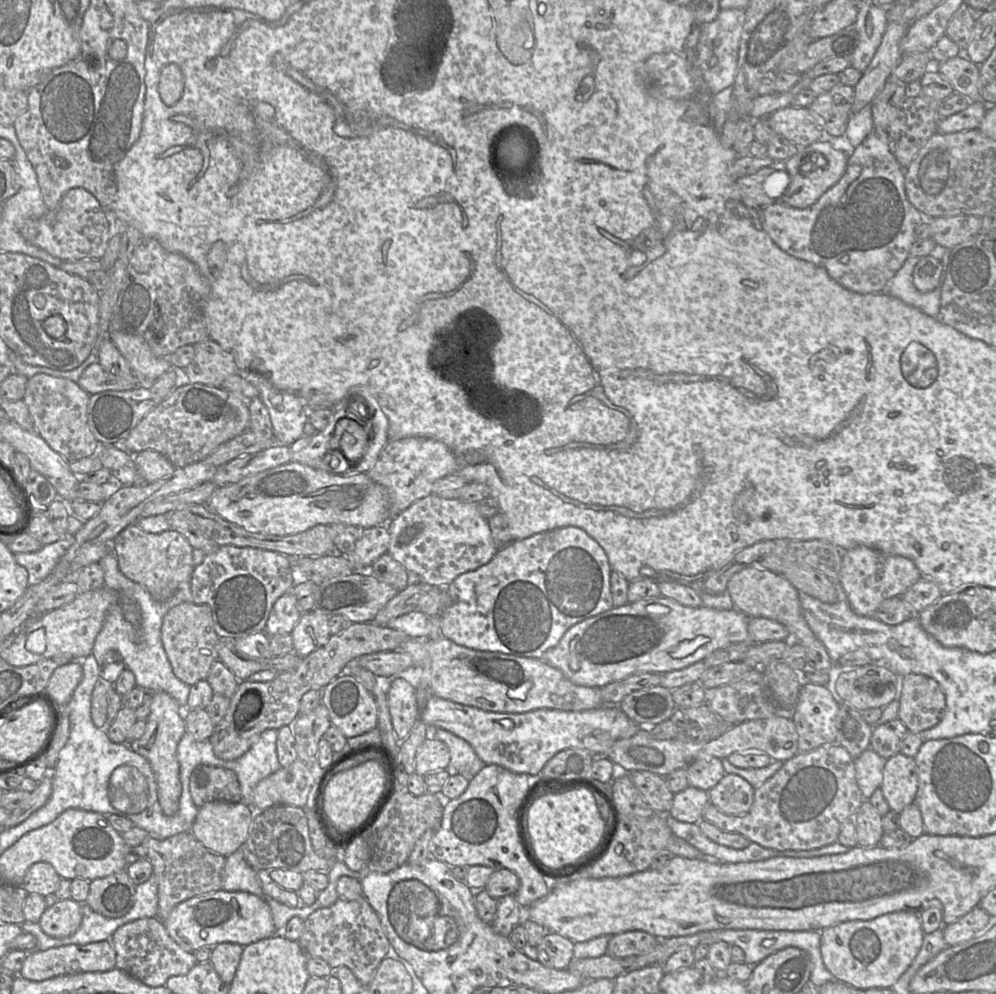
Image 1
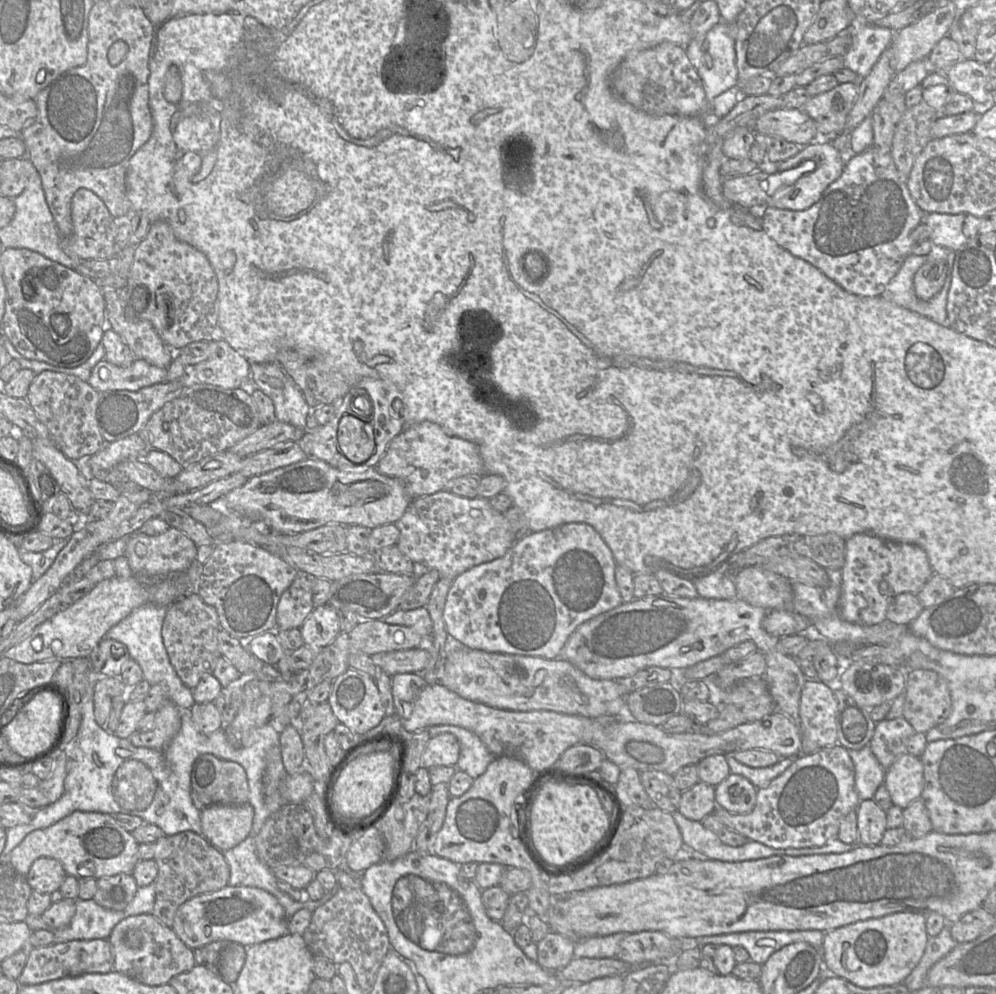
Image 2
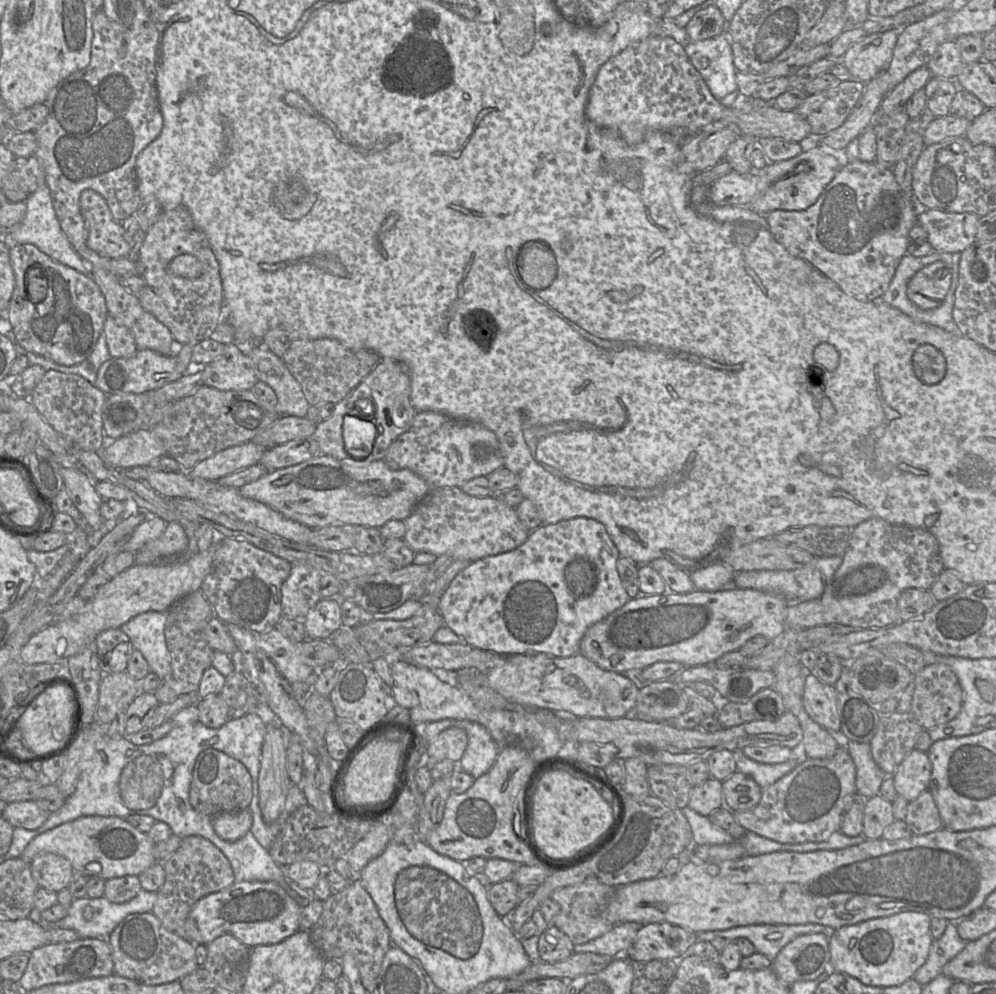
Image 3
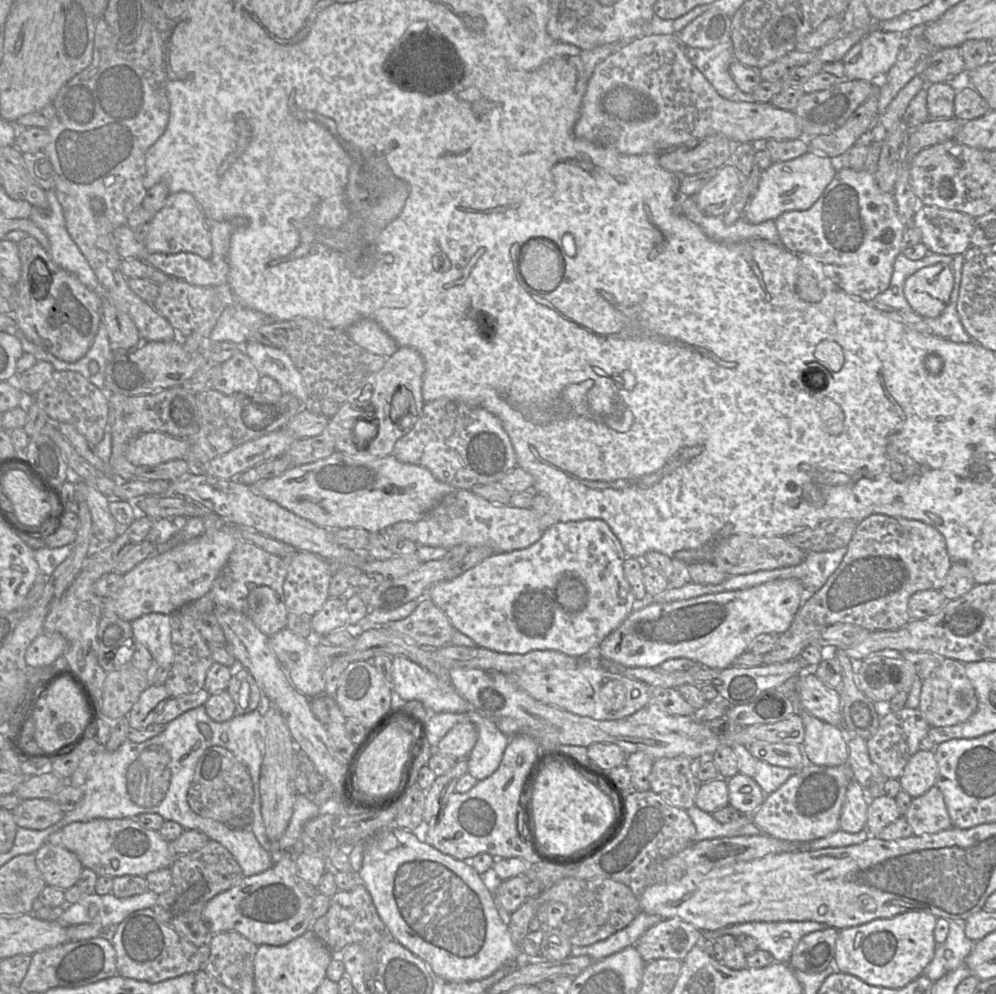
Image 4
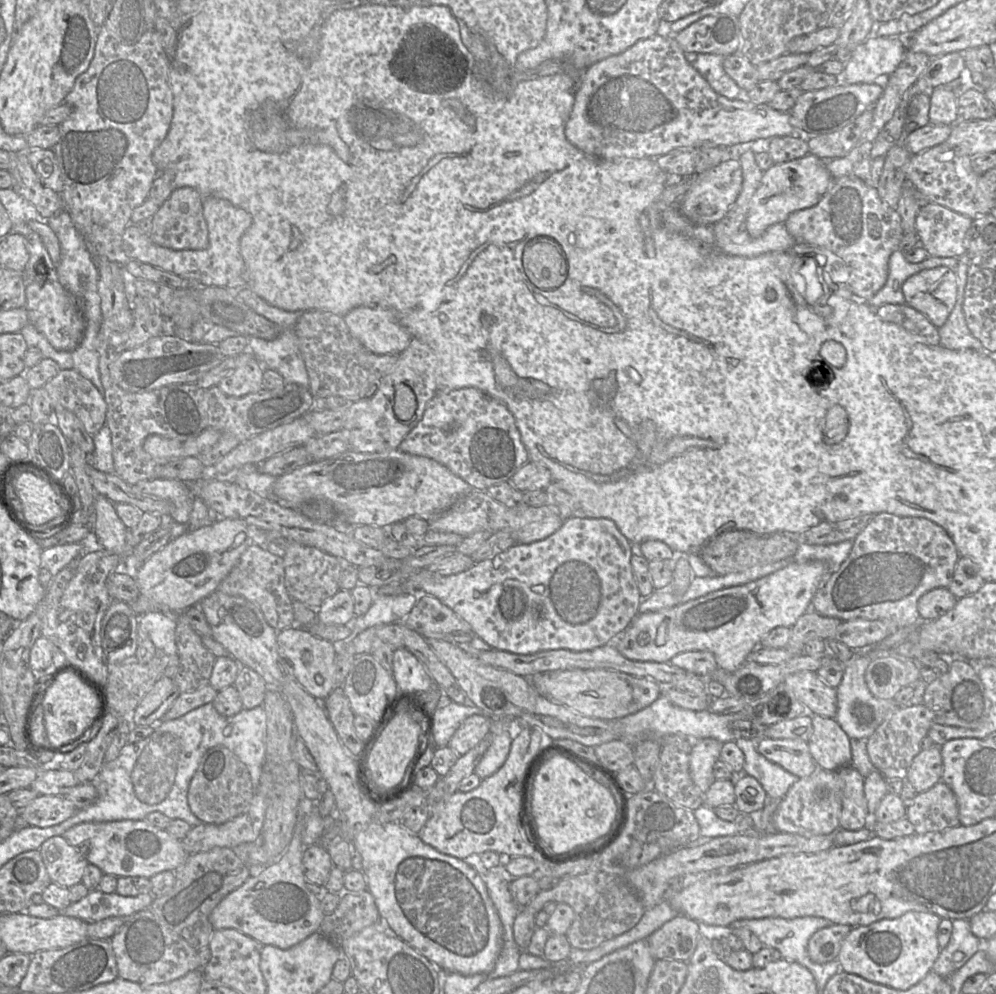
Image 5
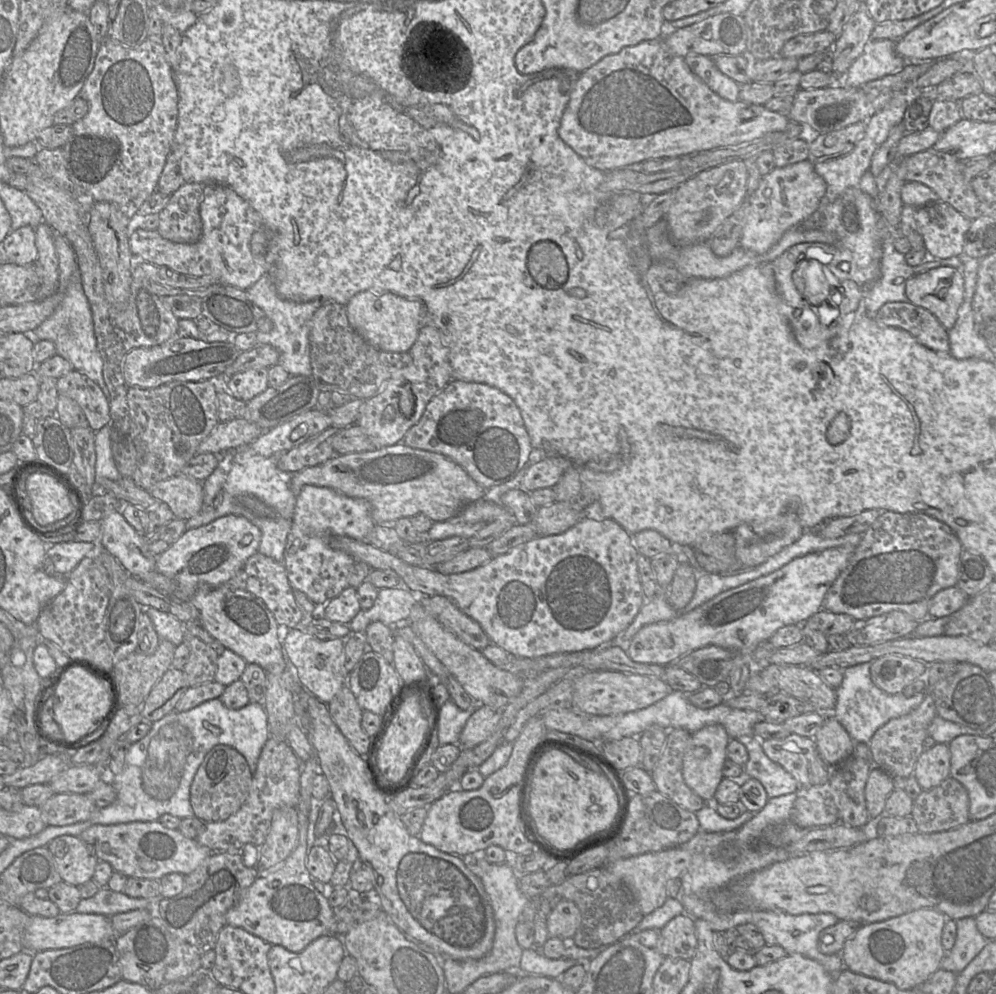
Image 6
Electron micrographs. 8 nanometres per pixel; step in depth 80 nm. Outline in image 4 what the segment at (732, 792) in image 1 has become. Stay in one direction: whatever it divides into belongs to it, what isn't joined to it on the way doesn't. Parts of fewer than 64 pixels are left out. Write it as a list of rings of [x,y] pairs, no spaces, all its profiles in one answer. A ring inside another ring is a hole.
[[[741,773],[728,779],[727,785],[729,805],[740,814],[753,814],[767,796],[753,778]]]

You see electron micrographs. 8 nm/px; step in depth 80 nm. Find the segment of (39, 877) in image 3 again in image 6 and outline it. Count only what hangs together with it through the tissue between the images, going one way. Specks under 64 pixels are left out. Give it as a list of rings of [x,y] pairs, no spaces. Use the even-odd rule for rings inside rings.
[[[62,835],[46,846],[63,882],[80,886],[92,880],[99,860],[94,848],[76,836]]]

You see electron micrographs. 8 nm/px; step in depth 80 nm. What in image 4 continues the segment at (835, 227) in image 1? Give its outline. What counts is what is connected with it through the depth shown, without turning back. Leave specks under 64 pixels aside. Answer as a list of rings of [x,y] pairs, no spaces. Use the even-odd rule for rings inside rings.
[[[840,167],[835,177],[828,184],[819,199],[807,210],[790,210],[779,215],[775,220],[776,228],[780,236],[781,243],[786,249],[795,254],[809,254],[823,265],[823,271],[838,287],[856,299],[862,299],[868,303],[873,303],[874,298],[884,292],[889,284],[893,273],[893,265],[896,257],[902,253],[902,239],[907,229],[907,225],[902,221],[893,193],[887,193],[880,189],[874,174],[863,169],[860,171],[849,167]]]

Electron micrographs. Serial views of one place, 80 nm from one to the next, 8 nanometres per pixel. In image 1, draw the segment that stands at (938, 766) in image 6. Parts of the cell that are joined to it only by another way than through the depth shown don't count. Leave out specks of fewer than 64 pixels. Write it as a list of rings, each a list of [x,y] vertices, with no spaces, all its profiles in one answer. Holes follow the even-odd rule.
[[[899,752],[888,758],[880,789],[890,810],[897,813],[914,803],[918,789],[918,774],[914,757]]]

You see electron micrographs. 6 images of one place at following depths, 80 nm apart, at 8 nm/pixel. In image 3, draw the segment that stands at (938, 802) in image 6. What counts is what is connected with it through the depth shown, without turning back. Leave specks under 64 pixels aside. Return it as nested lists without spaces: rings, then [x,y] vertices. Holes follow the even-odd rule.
[[[928,790],[908,803],[904,821],[913,835],[927,834],[943,827],[936,803]]]

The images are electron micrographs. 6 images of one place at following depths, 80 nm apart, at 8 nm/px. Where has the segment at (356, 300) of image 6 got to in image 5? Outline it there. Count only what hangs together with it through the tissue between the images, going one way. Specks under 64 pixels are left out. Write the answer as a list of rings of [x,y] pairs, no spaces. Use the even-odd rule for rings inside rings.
[[[359,306],[343,318],[350,333],[375,354],[399,355],[412,340],[396,315],[385,307]]]

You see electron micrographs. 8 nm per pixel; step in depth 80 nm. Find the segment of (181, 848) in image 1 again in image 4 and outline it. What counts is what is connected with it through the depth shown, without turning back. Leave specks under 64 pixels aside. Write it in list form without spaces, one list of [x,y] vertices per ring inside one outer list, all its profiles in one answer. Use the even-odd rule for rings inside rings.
[[[209,840],[199,850],[176,856],[170,866],[171,886],[157,896],[152,910],[168,927],[197,948],[207,944],[212,935],[203,921],[205,905],[216,895],[236,886],[244,878],[234,856],[220,843]]]

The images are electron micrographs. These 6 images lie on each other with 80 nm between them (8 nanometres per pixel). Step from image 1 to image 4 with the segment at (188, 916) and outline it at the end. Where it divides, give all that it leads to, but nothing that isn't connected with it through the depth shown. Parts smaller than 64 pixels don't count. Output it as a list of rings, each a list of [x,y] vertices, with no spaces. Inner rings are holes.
[[[282,852],[273,857],[273,865],[268,870],[244,877],[236,886],[212,898],[202,911],[202,918],[210,931],[210,935],[234,931],[257,946],[282,946],[308,931],[313,923],[311,898],[303,893],[297,884],[295,856],[291,852]]]

